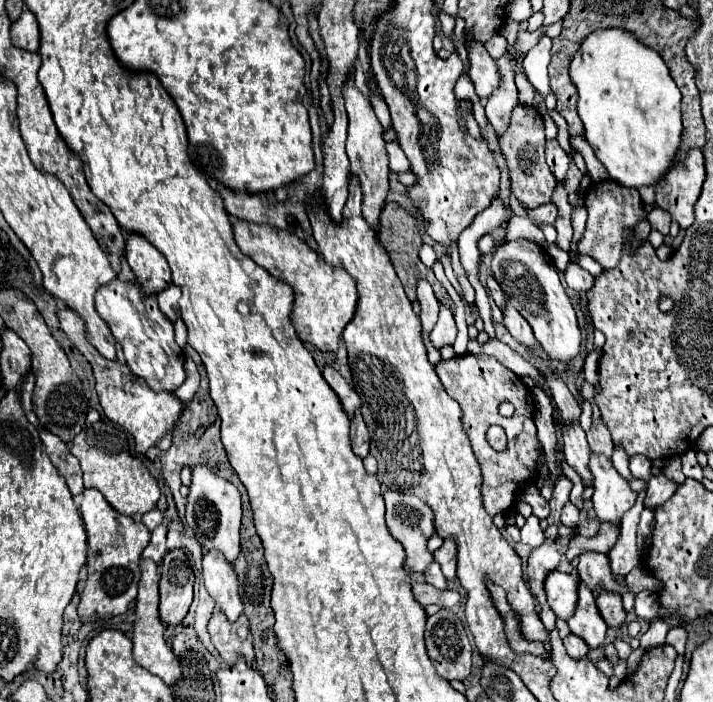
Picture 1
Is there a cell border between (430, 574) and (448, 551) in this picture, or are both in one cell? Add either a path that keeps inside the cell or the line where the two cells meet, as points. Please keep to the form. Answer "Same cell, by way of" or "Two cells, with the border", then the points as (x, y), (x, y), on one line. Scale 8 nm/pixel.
Two cells, with the border (434, 561), (439, 563), (439, 566), (441, 566), (441, 570), (443, 571), (443, 576), (445, 576), (449, 583)

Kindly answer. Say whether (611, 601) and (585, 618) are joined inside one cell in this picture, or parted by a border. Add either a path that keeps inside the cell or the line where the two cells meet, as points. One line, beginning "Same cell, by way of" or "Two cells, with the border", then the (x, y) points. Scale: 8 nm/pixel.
Two cells, with the border (595, 596), (597, 608), (599, 609), (599, 612), (601, 613), (601, 616), (603, 617), (603, 620), (605, 620), (605, 622), (607, 623), (608, 627)

